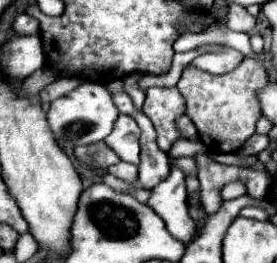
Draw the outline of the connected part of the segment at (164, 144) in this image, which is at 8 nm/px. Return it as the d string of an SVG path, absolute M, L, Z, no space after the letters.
M176 87L149 88L142 111L153 121L157 131L157 145L161 151L169 151L171 143L179 139L175 129L175 117L185 113L185 101Z

